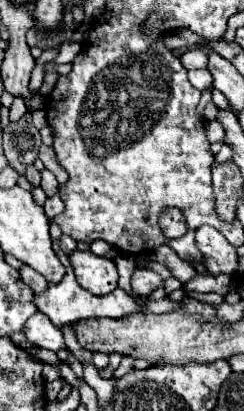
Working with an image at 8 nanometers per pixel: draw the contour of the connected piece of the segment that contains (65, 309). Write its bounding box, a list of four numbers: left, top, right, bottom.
[32,241,182,328]

